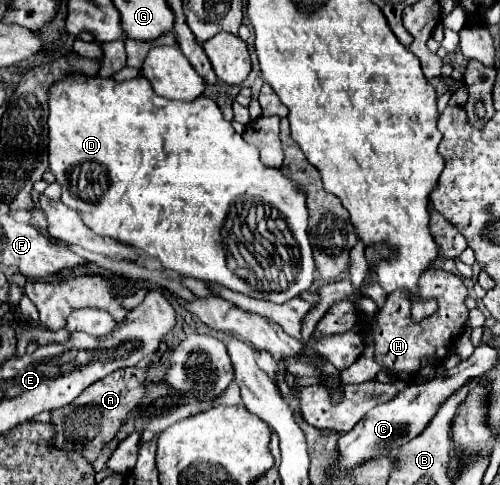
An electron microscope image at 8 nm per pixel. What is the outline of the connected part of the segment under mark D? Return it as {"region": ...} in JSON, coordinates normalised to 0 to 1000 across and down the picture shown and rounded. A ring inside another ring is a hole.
{"region":[[[136,148],[124,157],[124,165],[104,173],[96,190],[96,219],[100,351],[112,363],[112,375],[124,384],[120,412],[136,429],[152,433],[184,478],[264,503],[272,515],[316,532],[332,557],[344,557],[356,569],[432,581],[496,610],[536,610],[544,623],[572,623],[624,590],[628,536],[612,478],[616,437],[600,388],[584,379],[560,351],[536,346],[520,334],[512,305],[492,297],[488,285],[468,272],[464,256],[448,247],[436,214],[424,202],[396,198],[384,210],[336,206],[316,198],[288,157],[236,169],[224,157],[200,161],[172,157],[164,148]],[[488,404],[520,408],[556,429],[560,445],[568,445],[600,511],[600,544],[592,544],[592,577],[584,581],[596,581],[600,569],[616,569],[604,577],[608,586],[568,586],[568,594],[552,594],[544,602],[512,602],[496,577],[480,577],[480,569],[456,557],[440,470],[456,429]]]}

